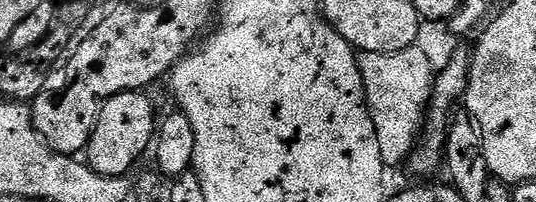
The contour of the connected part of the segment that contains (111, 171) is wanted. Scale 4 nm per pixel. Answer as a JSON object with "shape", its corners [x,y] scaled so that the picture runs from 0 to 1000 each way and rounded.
{"shape":[[[237,446],[194,505],[160,748],[160,797],[175,851],[207,881],[233,876],[274,743],[278,757],[295,639],[295,579],[276,475],[259,446]]]}

